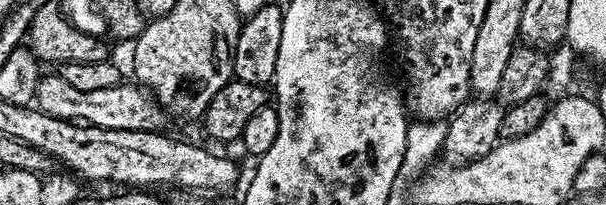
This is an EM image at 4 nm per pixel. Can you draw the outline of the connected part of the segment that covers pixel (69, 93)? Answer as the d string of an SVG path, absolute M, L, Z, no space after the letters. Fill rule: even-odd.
M54 73L39 80L34 101L37 108L48 116L106 130L158 131L168 121L165 110L158 105L153 94L143 86L128 81L99 91L77 91L76 87L69 86L59 74Z

